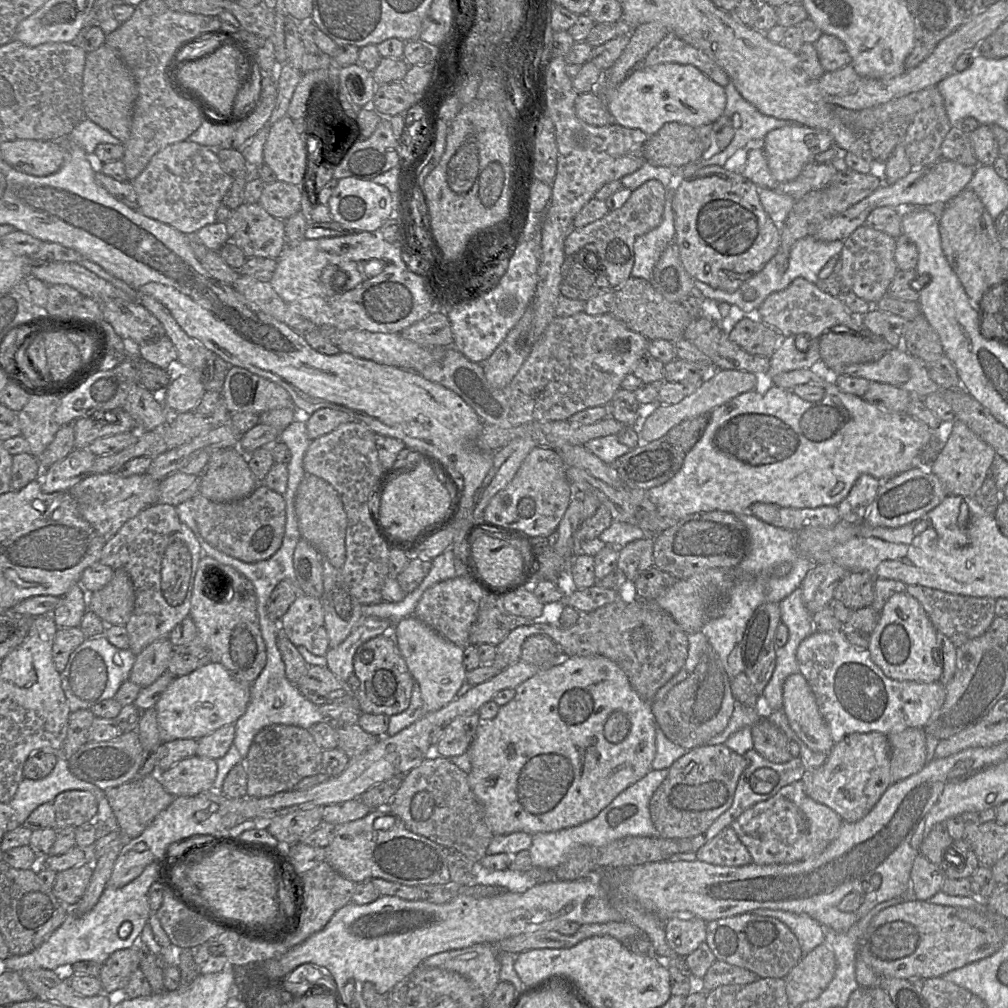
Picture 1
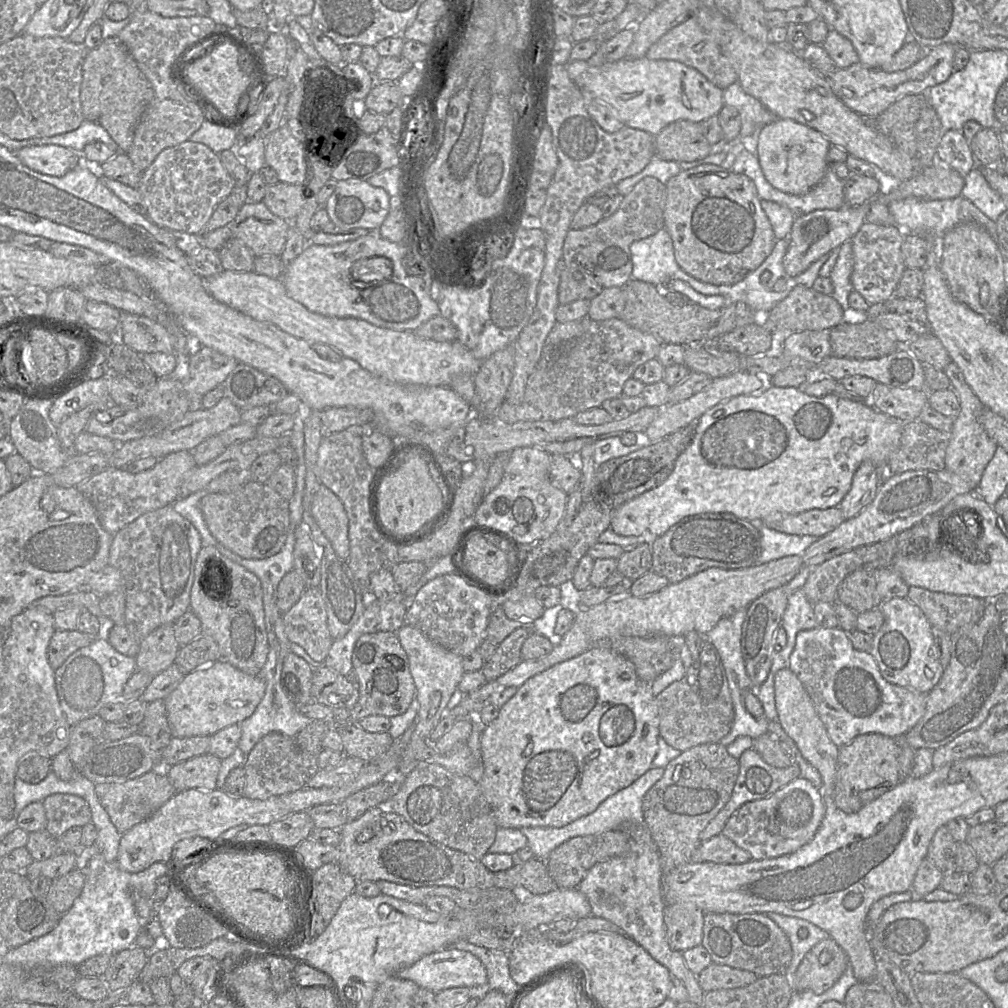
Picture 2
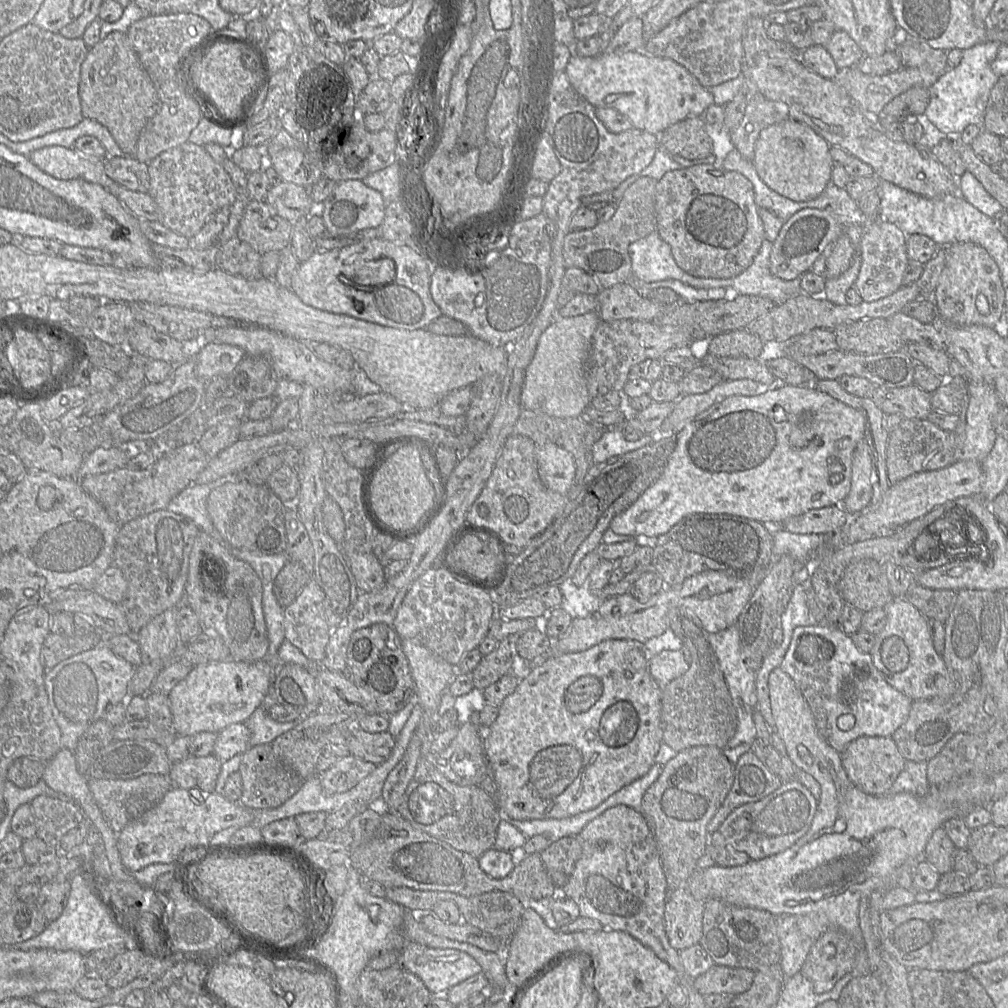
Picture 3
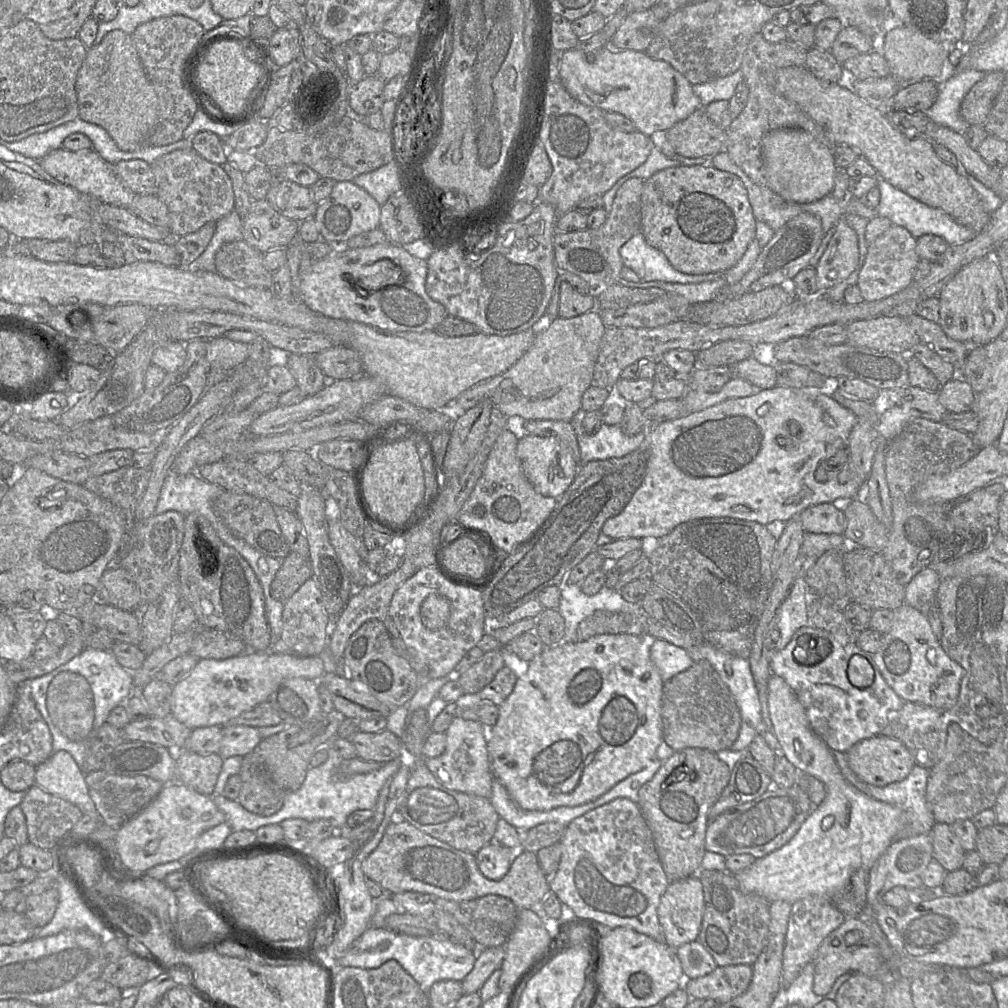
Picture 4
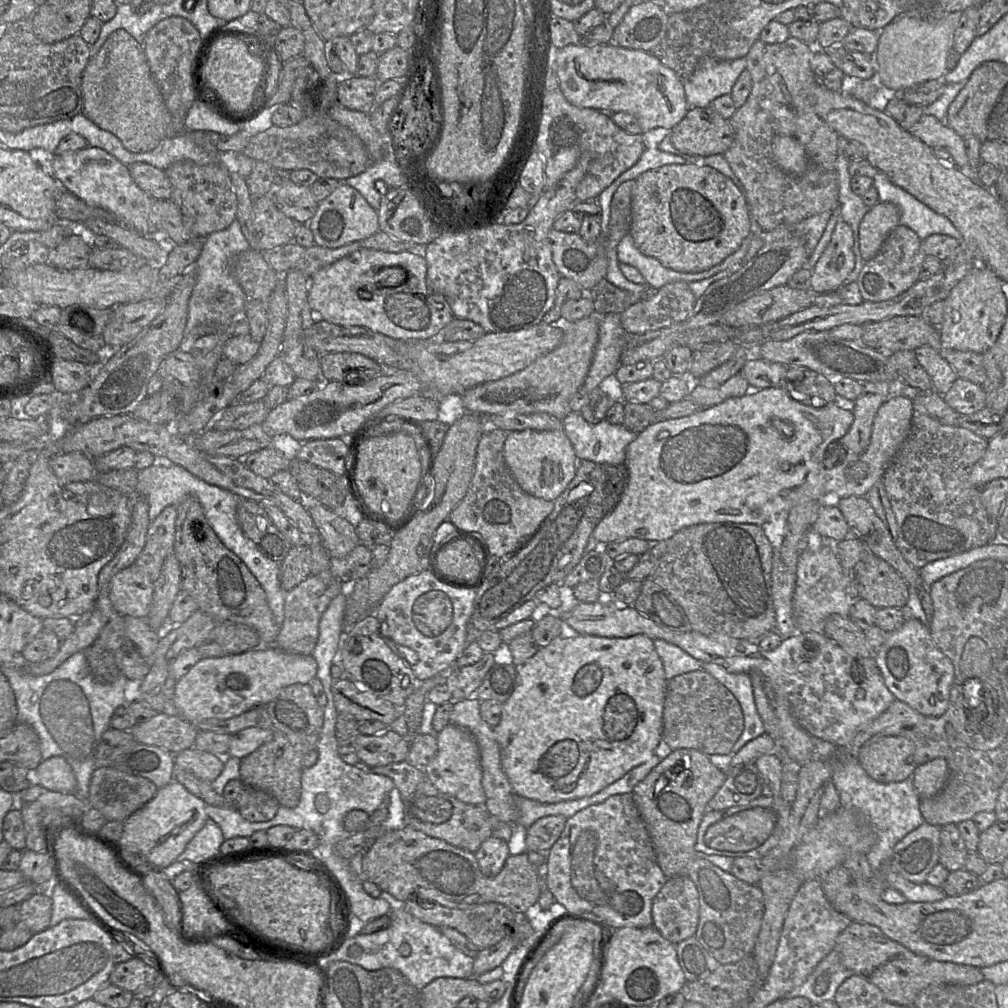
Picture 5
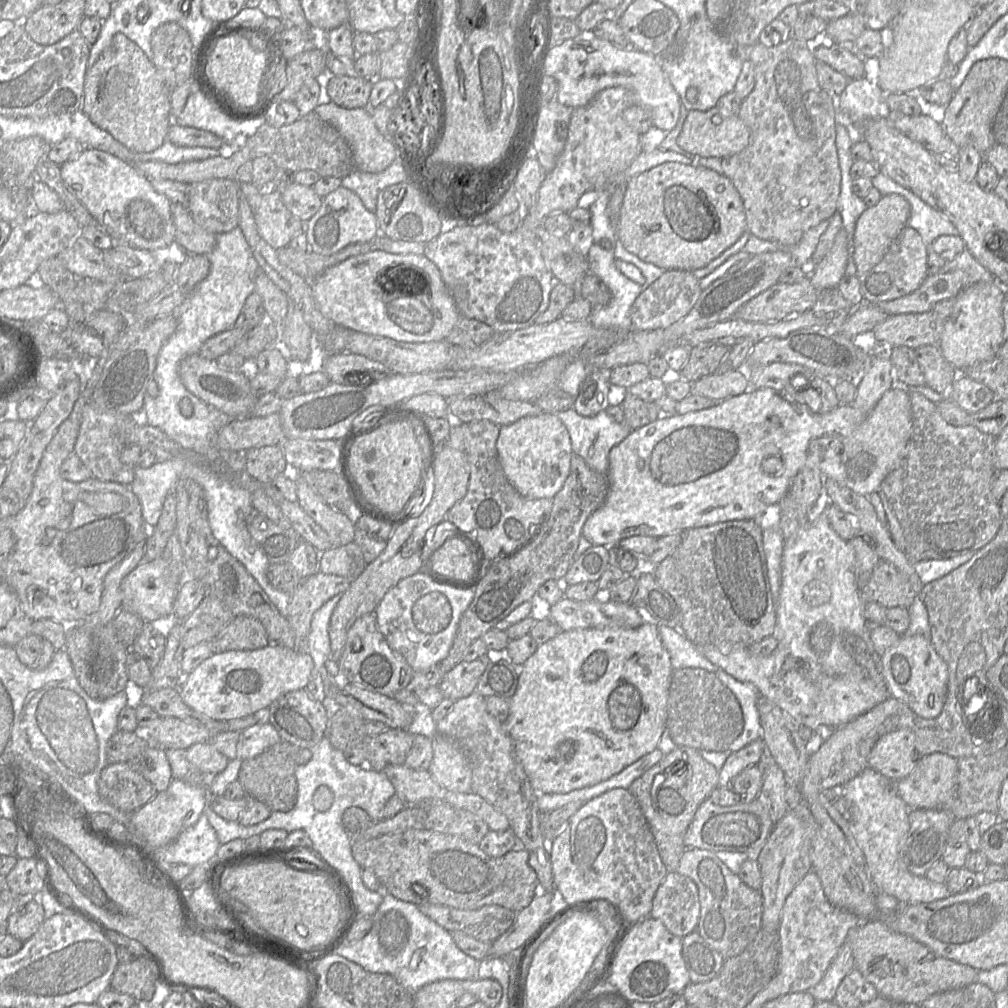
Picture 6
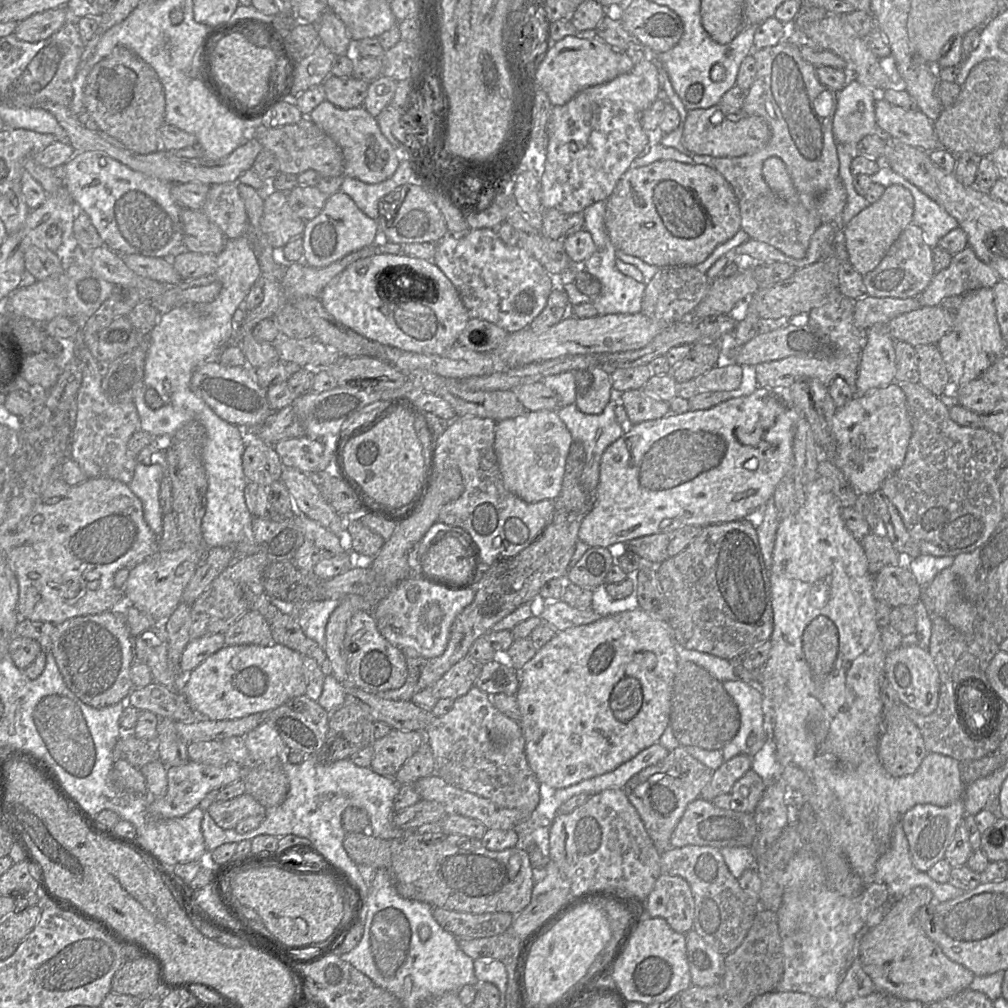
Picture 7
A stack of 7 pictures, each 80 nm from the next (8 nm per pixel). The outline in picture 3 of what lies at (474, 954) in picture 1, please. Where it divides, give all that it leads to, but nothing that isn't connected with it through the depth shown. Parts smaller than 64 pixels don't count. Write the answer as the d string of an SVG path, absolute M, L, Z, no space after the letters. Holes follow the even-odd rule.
M408 941L399 951L382 952L373 957L366 969L382 970L393 965L400 965L418 976L432 995L445 995L453 986L483 971L480 964L466 952L457 949L430 948Z

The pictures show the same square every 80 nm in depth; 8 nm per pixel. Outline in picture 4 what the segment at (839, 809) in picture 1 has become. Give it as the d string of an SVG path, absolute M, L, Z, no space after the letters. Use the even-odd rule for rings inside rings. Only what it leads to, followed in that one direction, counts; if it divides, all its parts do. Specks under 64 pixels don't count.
M881 735L856 743L846 757L860 780L879 787L902 781L915 765L913 756L900 740Z

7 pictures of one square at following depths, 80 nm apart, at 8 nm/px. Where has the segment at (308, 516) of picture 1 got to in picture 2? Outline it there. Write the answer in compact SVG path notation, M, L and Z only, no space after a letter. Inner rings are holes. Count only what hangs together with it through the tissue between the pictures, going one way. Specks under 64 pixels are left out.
M320 484L313 497L311 512L336 555L346 560L350 554L348 517L339 497Z

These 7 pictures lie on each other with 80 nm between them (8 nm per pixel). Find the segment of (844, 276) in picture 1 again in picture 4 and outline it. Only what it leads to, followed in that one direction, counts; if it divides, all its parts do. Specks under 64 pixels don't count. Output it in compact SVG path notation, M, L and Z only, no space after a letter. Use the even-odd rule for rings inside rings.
M892 224L868 245L865 261L856 284L865 302L885 299L912 283L913 272L920 260L916 253L916 240L908 230Z

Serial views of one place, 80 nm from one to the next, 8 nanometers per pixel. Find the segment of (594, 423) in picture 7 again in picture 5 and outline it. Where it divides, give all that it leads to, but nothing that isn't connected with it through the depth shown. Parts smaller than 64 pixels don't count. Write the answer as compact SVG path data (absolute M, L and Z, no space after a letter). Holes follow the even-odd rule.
M570 412L562 423L579 461L624 464L626 448L639 434L623 424L611 424L606 419L597 424L589 423L580 412Z

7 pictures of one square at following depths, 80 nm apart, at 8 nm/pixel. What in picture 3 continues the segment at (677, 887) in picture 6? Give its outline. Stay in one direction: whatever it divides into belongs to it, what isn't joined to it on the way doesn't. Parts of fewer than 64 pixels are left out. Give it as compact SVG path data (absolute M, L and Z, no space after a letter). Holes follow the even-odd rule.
M685 882L685 887L680 887L669 895L665 903L664 925L665 925L665 932L669 940L669 943L674 949L681 951L685 948L691 947L700 942L700 939L702 937L702 929L703 929L704 906L705 906L705 902L695 899L691 895L691 893L686 889L686 882Z

